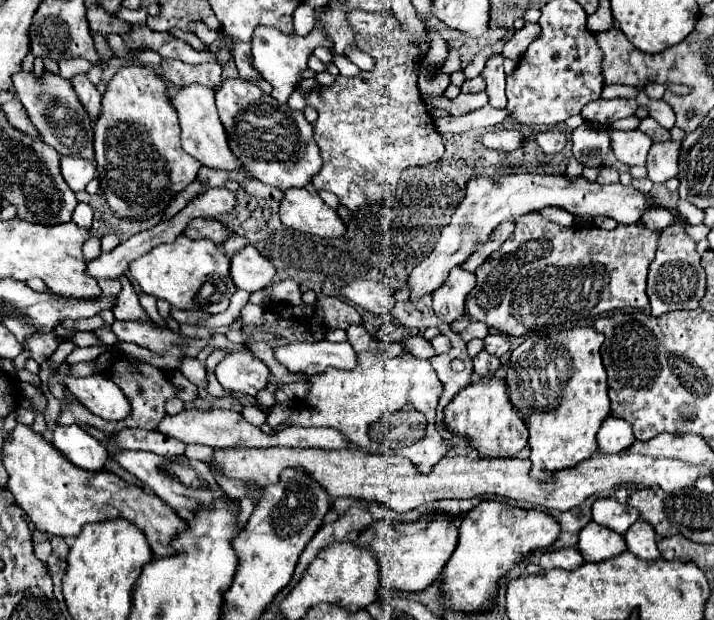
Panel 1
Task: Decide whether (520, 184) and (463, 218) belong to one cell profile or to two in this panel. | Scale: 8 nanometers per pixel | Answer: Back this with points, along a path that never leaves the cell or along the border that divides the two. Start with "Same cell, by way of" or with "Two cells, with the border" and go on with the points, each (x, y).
Same cell, by way of (471, 218)

